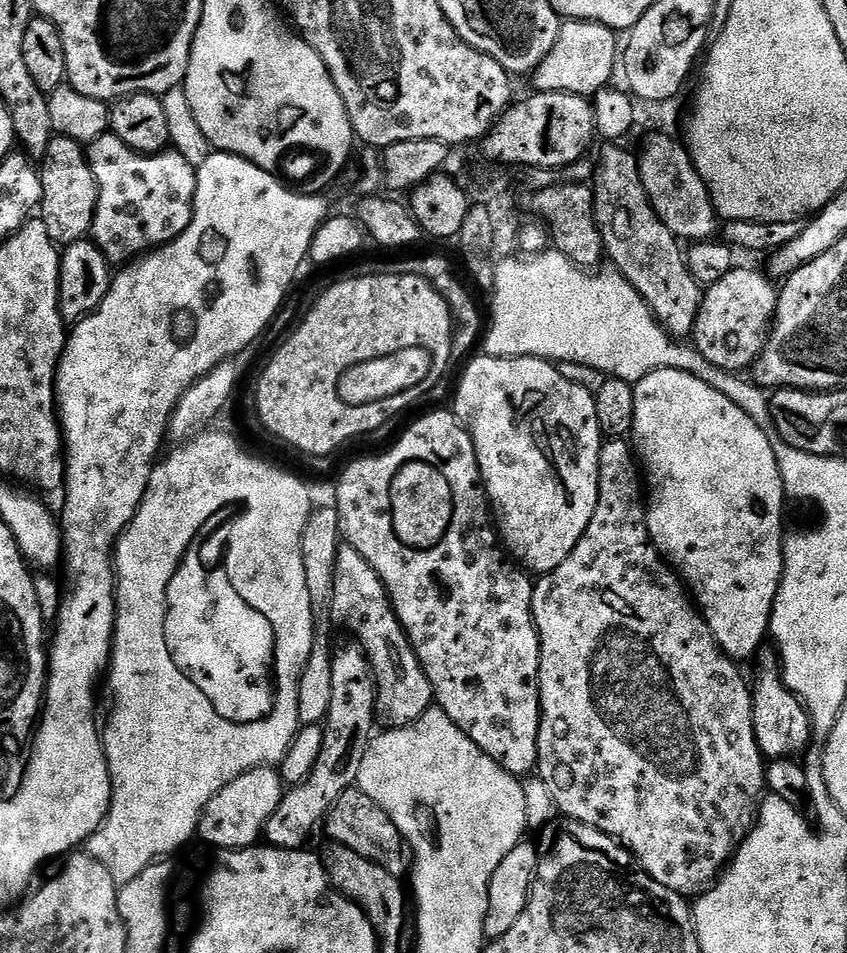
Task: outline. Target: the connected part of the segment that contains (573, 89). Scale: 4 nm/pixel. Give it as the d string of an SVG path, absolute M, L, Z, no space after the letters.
M564 20L560 33L546 58L531 73L536 92L569 92L579 96L594 97L596 92L613 83L612 71L618 68L617 33L598 22Z

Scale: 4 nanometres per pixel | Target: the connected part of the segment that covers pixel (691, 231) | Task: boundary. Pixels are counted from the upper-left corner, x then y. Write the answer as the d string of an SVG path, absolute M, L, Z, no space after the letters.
M649 132L643 138L645 139L644 145L641 146L640 152L638 151L640 177L642 178L642 186L654 206L658 218L662 218L666 230L674 233L677 240L681 242L711 241L715 237L712 235L715 232L717 235L718 232L718 224L716 228L718 213L716 207L712 205L712 195L708 193L708 185L705 184L704 180L698 174L698 170L694 166L692 156L688 152L687 147L677 137L667 136L666 134Z

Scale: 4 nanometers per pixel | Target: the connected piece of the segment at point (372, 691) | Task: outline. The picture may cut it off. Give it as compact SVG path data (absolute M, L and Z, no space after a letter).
M359 643L344 644L335 649L332 654L333 674L331 675L331 699L328 716L325 717L322 727L322 754L318 754L318 762L314 764L310 778L302 784L289 787L285 791L282 802L278 802L278 810L270 814L268 825L264 827L262 836L273 848L285 848L291 852L303 849L304 844L312 836L316 827L325 823L328 811L336 805L338 798L347 788L353 787L358 778L358 770L362 770L362 758L366 758L366 750L374 739L372 727L377 727L376 718L376 676L372 673L372 662L367 652Z

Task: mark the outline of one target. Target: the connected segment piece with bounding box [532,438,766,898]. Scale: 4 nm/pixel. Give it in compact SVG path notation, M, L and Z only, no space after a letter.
M612 438L600 449L600 481L598 482L598 506L594 506L594 518L590 518L590 526L586 526L586 534L574 546L570 558L562 562L553 572L543 573L535 581L532 590L532 617L536 623L536 632L540 636L540 729L538 730L538 758L536 768L540 781L546 786L550 794L555 811L561 817L577 820L580 824L585 824L591 828L596 828L605 835L611 836L613 840L624 845L633 856L636 863L647 872L650 878L654 878L662 886L666 886L672 892L680 893L681 897L688 898L693 894L699 894L709 887L724 871L726 865L734 855L734 840L732 844L732 828L740 828L744 824L744 819L748 815L753 815L754 809L761 803L766 792L766 757L758 746L758 738L754 734L754 714L752 713L752 688L744 681L744 676L739 672L737 661L731 660L725 652L716 644L714 634L708 628L708 624L703 615L698 611L695 603L690 599L685 585L682 583L675 571L666 563L663 556L654 545L648 533L648 513L645 501L642 499L642 468L638 463L638 457L633 445L624 438Z

